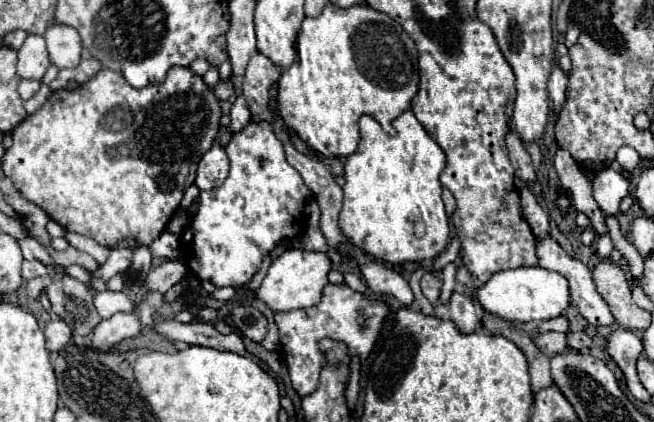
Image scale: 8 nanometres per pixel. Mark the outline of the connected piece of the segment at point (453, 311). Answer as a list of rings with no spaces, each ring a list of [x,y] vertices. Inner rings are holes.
[[[454,291],[452,299],[450,299],[450,321],[458,327],[460,333],[464,333],[464,335],[474,333],[476,327],[480,325],[480,319],[476,317],[474,301],[470,301],[464,295],[460,295],[458,291]]]

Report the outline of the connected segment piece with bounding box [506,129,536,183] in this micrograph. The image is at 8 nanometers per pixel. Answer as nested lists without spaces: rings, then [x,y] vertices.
[[[510,129],[506,133],[506,147],[508,147],[508,153],[510,153],[510,161],[512,161],[512,167],[514,167],[514,173],[532,183],[536,181],[536,173],[534,173],[534,167],[532,167],[532,161],[530,161],[530,155],[526,151],[526,147],[522,145],[520,137]]]

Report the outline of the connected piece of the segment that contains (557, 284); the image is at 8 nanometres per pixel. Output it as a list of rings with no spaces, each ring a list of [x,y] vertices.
[[[518,267],[508,269],[492,275],[488,283],[478,287],[476,301],[484,307],[484,311],[506,319],[506,321],[546,321],[552,317],[558,317],[568,307],[568,281],[554,271],[542,269],[542,267]]]

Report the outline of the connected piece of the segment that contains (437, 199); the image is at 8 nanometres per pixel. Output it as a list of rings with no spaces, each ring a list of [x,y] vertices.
[[[412,111],[394,119],[394,135],[386,133],[382,125],[370,117],[360,117],[360,145],[344,163],[344,205],[340,211],[340,229],[356,247],[364,249],[372,257],[378,257],[390,265],[402,263],[426,263],[440,255],[448,245],[448,217],[442,203],[440,173],[446,165],[446,155],[440,145],[424,131],[422,123]]]

